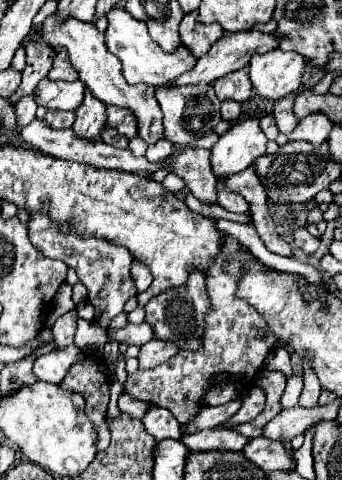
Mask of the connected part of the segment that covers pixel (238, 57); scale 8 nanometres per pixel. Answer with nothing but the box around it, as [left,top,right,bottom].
[168,30,276,86]

